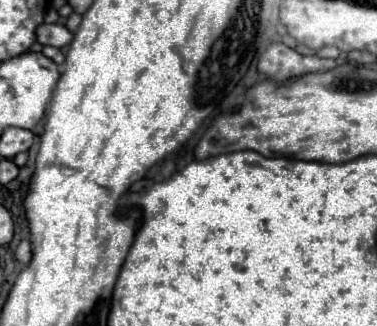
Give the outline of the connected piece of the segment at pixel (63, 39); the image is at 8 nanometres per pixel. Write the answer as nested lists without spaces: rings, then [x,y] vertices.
[[[39,25],[35,29],[35,37],[37,37],[37,43],[41,45],[53,45],[53,47],[63,47],[67,45],[71,39],[73,39],[73,33],[69,33],[65,29],[65,25]]]

